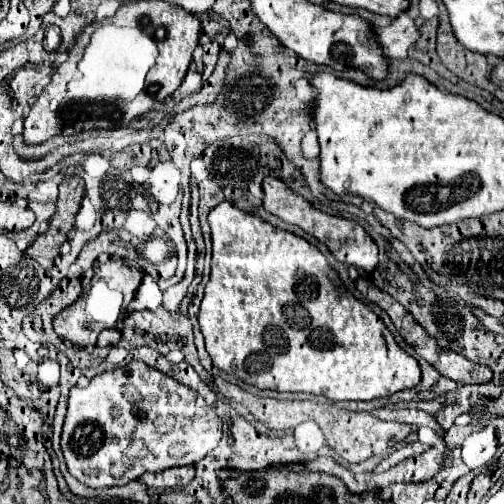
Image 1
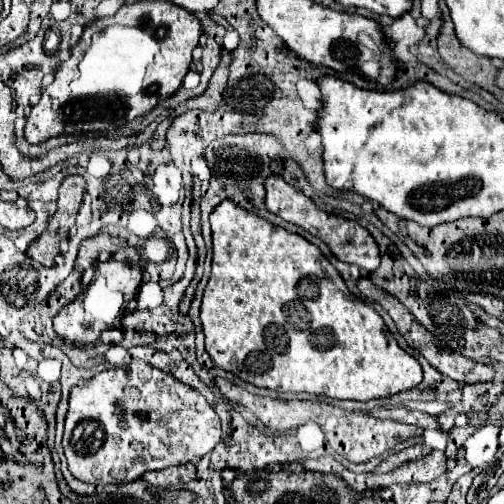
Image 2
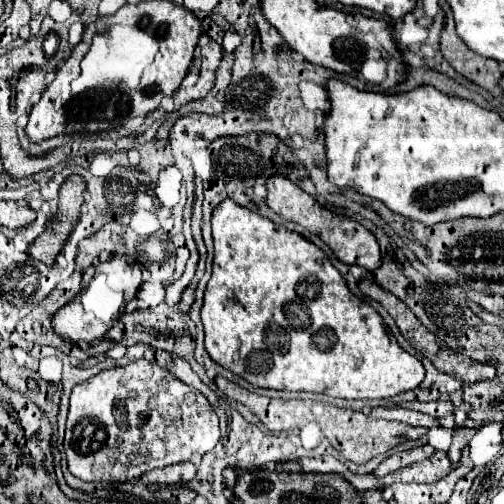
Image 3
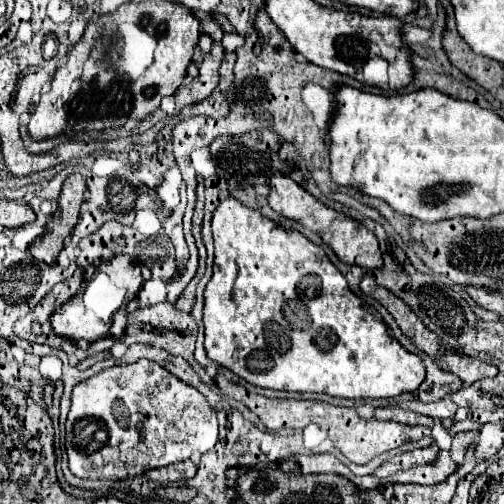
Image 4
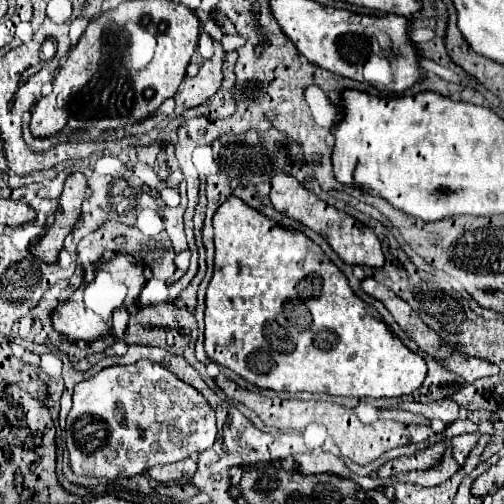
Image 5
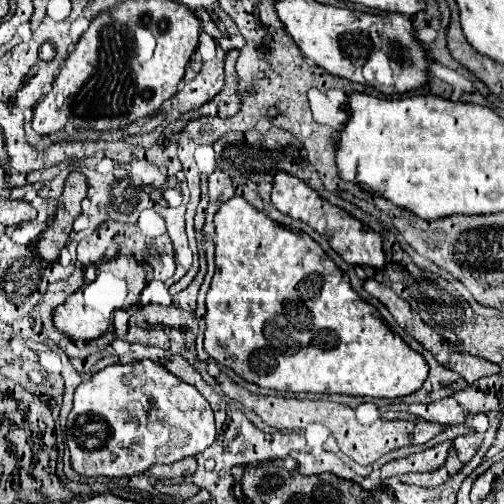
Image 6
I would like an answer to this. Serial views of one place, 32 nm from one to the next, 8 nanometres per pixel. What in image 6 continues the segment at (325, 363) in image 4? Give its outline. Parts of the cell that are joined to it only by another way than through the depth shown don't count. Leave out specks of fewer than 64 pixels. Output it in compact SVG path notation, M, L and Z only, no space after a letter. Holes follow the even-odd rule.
M234 196L228 202L220 206L220 210L214 216L216 226L216 274L212 278L210 290L206 294L206 338L204 338L204 350L210 358L214 358L218 364L232 368L238 376L242 376L246 382L258 384L262 388L272 388L280 392L326 392L326 394L348 394L348 396L372 396L372 398L398 398L408 396L416 392L426 376L428 376L428 364L426 360L408 348L404 340L388 330L388 326L382 322L378 310L364 302L352 288L350 280L346 280L346 274L330 260L330 256L308 236L302 232L292 232L288 228L282 228L274 220L270 220L266 214L250 206L242 196Z

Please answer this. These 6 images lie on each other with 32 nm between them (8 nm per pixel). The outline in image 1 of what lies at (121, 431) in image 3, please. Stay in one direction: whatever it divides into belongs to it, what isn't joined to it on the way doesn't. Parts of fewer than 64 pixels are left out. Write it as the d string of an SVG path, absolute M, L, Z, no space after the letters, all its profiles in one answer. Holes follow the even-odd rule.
M130 362L124 368L94 376L86 386L74 386L68 398L68 412L62 428L62 454L68 472L90 488L124 486L138 480L144 472L162 472L174 466L200 462L222 438L222 422L204 398L144 362Z

